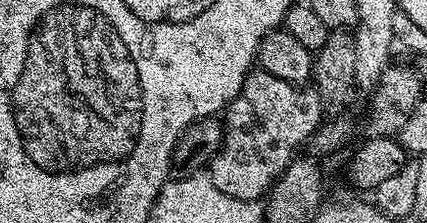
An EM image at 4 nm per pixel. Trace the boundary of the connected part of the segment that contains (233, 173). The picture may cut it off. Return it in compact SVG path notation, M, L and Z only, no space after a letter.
M253 71L244 89L222 113L224 143L210 165L214 186L222 194L230 194L230 198L259 201L297 159L296 151L315 136L323 116L324 108L315 87L282 82L274 74Z

